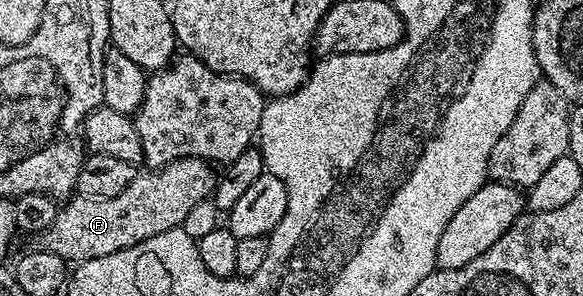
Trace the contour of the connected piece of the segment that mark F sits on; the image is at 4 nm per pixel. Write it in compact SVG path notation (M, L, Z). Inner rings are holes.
M179 159L173 163L168 163L164 167L145 170L118 193L118 197L106 197L105 199L95 199L89 195L77 194L69 198L57 210L54 217L54 225L46 229L38 237L38 247L41 251L58 253L69 265L79 265L86 261L94 261L98 257L106 257L106 253L118 253L118 249L130 249L146 237L158 237L158 233L166 233L170 229L187 224L188 214L203 201L215 192L218 182L218 175L213 164L203 159Z

